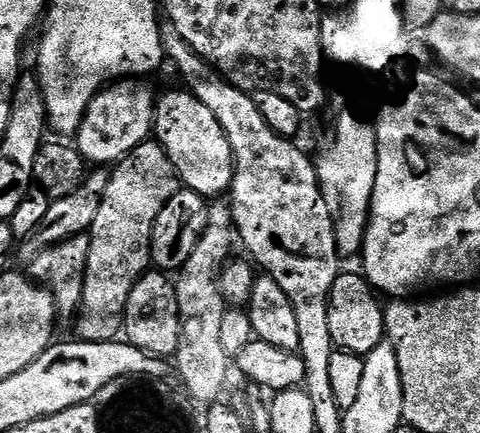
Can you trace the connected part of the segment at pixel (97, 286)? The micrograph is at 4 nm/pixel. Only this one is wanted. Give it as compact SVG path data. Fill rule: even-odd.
M156 141L141 143L131 154L126 155L109 171L109 180L101 192L99 213L95 213L95 221L88 229L89 252L87 253L87 269L83 281L83 297L75 316L78 340L86 343L111 343L122 334L125 325L125 306L127 297L131 297L131 289L150 270L151 229L155 217L163 210L163 205L175 197L179 190L177 171L171 165L167 153Z

